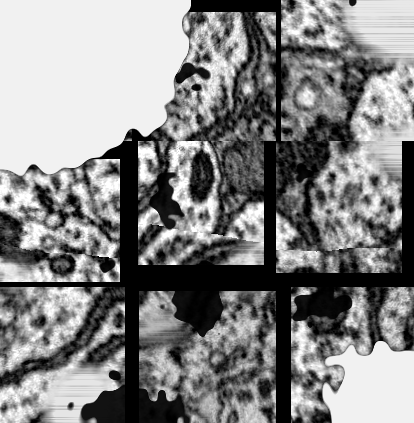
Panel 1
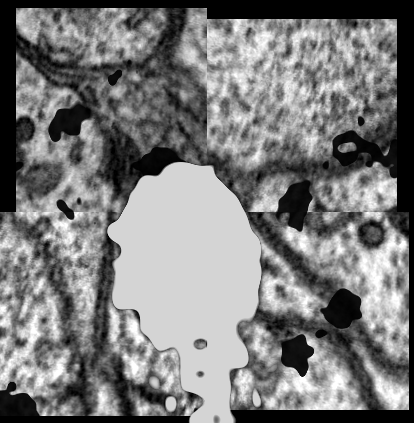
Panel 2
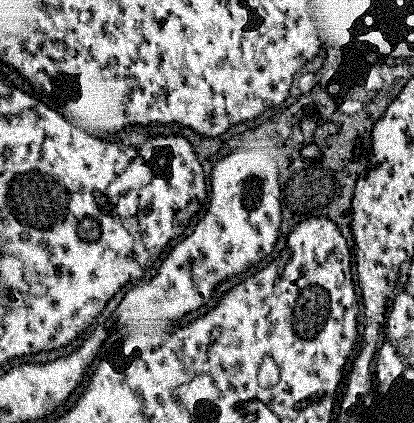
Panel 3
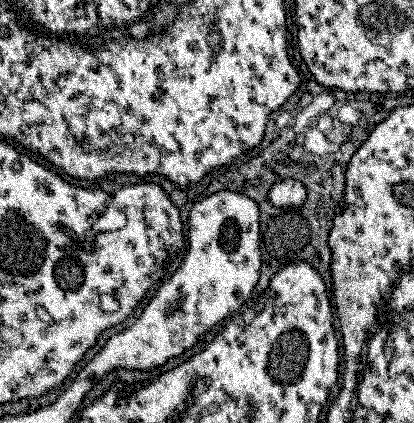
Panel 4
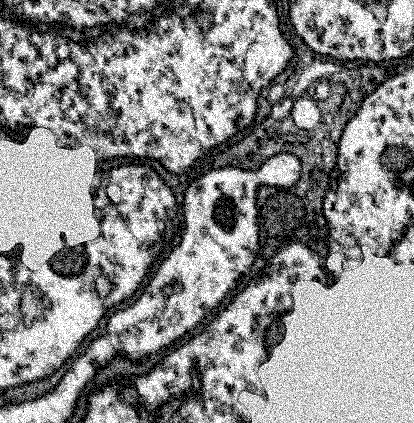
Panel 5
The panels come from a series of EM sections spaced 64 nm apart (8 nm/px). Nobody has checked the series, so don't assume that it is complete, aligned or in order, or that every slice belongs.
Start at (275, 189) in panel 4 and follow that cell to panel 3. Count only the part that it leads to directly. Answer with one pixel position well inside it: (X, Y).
(312, 153)

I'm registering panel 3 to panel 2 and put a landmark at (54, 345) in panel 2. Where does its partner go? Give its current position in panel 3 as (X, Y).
(401, 345)

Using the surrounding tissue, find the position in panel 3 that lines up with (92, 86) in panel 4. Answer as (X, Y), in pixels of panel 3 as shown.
(117, 43)

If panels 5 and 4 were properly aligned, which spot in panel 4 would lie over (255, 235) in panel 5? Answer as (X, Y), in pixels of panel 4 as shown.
(258, 261)

